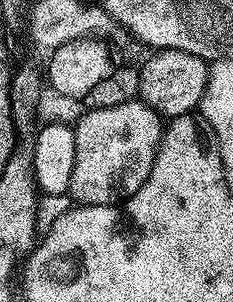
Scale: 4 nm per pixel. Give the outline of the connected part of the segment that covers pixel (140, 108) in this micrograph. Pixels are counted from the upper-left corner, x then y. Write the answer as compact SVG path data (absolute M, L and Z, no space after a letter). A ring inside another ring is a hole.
M133 100L126 104L118 104L118 108L98 108L97 110L85 109L84 115L81 116L77 122L74 122L74 129L76 135L74 136L74 172L70 176L70 184L68 185L68 194L71 197L76 197L75 200L82 206L110 206L119 204L124 199L129 198L134 192L138 192L138 188L142 188L142 184L150 176L152 165L156 159L156 153L160 147L160 140L162 137L162 118L155 110L151 110L145 102Z

